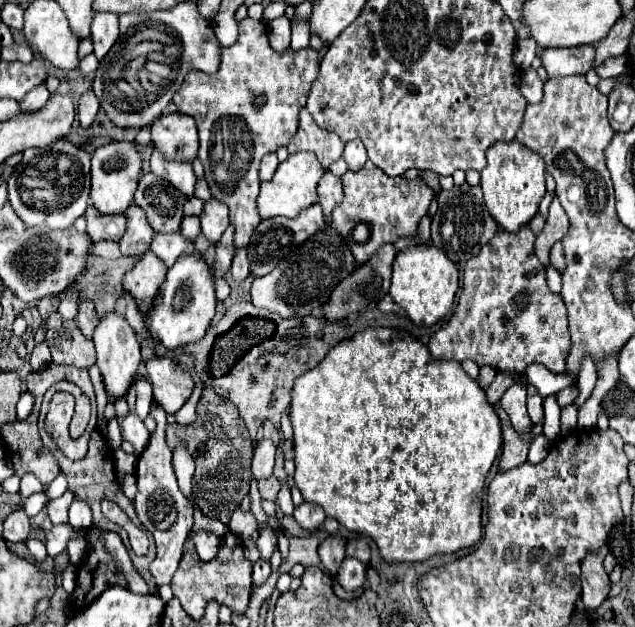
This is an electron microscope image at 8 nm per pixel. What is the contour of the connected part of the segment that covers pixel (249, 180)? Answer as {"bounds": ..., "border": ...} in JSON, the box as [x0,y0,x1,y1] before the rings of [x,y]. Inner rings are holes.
{"bounds":[172,18,318,248],"border":[[[244,18],[240,24],[240,36],[234,46],[222,48],[222,64],[216,74],[204,74],[192,70],[186,74],[180,90],[174,94],[172,102],[176,104],[178,112],[188,114],[196,120],[198,138],[200,138],[200,160],[204,164],[206,180],[214,198],[222,200],[230,208],[230,222],[236,226],[236,248],[246,246],[250,236],[254,234],[256,226],[262,222],[260,212],[256,208],[256,198],[260,192],[260,178],[258,166],[260,158],[266,152],[278,150],[280,146],[288,146],[298,130],[298,114],[306,106],[308,90],[318,74],[318,52],[310,46],[304,50],[286,50],[274,52],[268,44],[268,32],[262,22],[252,18]]]}

